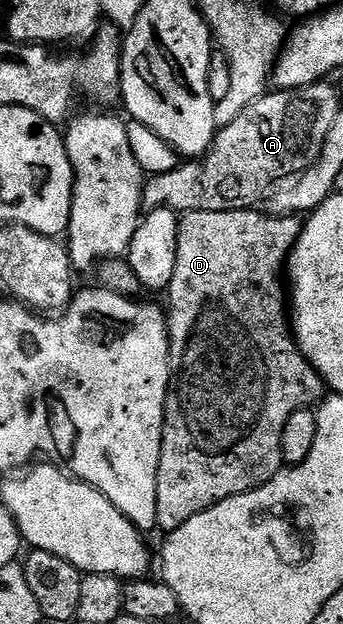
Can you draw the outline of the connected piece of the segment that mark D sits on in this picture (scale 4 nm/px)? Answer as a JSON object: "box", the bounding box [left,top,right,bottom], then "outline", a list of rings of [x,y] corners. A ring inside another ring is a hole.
{"box":[157,209,325,533],"outline":[[[248,209],[246,211],[188,211],[179,220],[179,232],[177,233],[177,265],[173,269],[173,281],[167,287],[165,298],[167,298],[166,317],[167,332],[171,338],[171,388],[167,390],[167,408],[165,409],[165,417],[163,418],[163,444],[161,445],[161,461],[157,469],[157,527],[163,533],[170,533],[177,530],[181,525],[185,525],[185,521],[189,521],[189,517],[197,517],[197,513],[201,513],[205,509],[209,509],[213,505],[217,505],[221,501],[225,501],[234,495],[240,495],[246,491],[252,491],[255,487],[265,485],[273,478],[275,474],[284,466],[281,457],[281,429],[285,429],[285,421],[289,421],[289,417],[293,417],[295,411],[302,411],[308,405],[315,405],[324,398],[325,384],[321,376],[317,374],[311,363],[299,352],[299,344],[295,341],[292,324],[289,322],[289,307],[285,302],[285,283],[279,280],[279,274],[284,274],[287,257],[295,248],[295,243],[299,239],[299,234],[303,232],[303,223],[294,215],[272,215],[264,213],[262,215],[259,209]]]}

